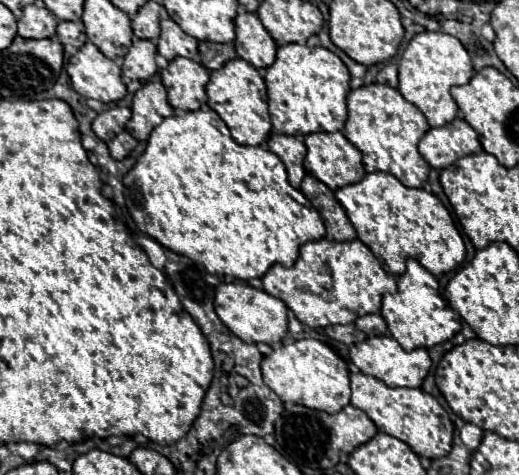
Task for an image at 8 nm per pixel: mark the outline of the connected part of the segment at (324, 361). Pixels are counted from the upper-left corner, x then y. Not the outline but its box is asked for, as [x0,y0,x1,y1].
[261,338,349,414]

